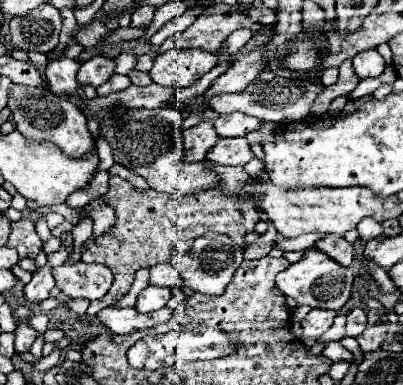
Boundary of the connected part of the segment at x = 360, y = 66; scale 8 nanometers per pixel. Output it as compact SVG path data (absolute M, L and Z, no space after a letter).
M366 50L366 52L360 52L354 56L352 60L354 64L354 70L356 70L356 76L358 78L368 78L368 76L380 76L386 68L386 62L384 58L378 54L378 50Z

